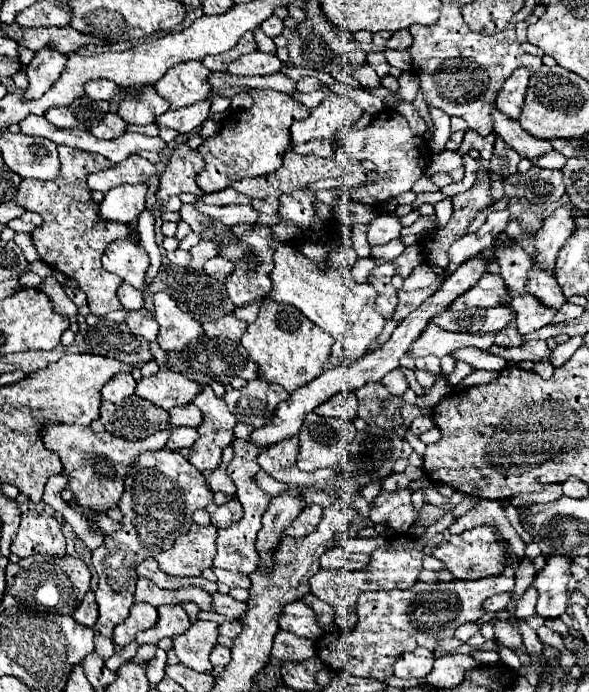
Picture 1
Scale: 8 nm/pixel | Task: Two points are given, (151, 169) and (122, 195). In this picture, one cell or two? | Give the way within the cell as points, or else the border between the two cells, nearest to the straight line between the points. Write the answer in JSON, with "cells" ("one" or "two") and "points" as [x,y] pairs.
{"cells":"two","points":[[104,193],[108,192],[109,190],[112,190],[113,188],[116,188],[117,186],[122,186],[125,184],[135,185],[145,183]]}

